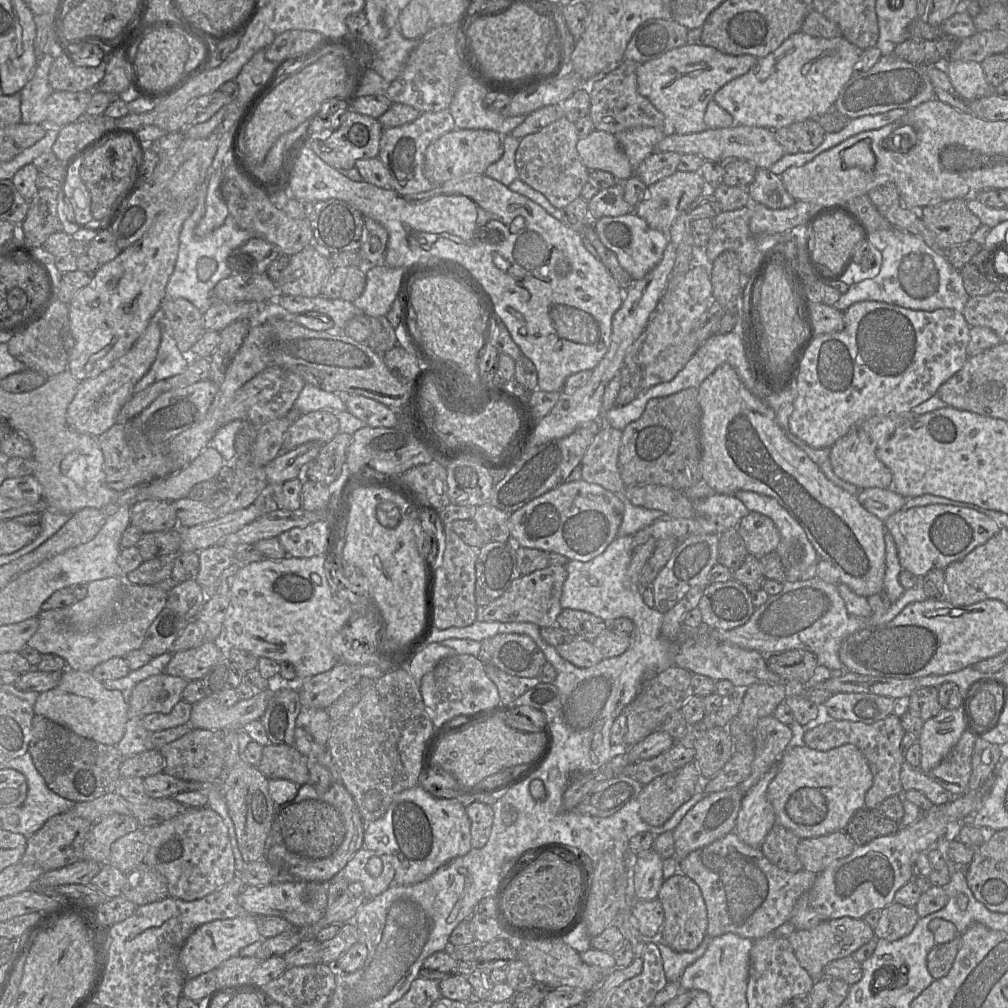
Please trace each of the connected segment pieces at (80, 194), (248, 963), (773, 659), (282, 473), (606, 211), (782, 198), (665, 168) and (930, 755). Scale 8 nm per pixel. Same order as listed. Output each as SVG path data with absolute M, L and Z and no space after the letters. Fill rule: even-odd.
M78 158L68 169L63 195L70 202L74 218L79 225L93 220L91 213L91 197L80 176L83 158Z
M236 956L223 962L215 971L217 988L240 986L251 981L252 973L261 964L256 956Z
M792 649L766 656L768 668L788 681L811 683L818 666L815 654L804 649Z
M309 441L288 452L281 452L265 466L267 484L282 485L286 481L299 479L307 482L309 462L315 459L324 442Z
M621 182L600 190L588 201L590 219L597 221L602 217L617 217L635 212L635 208L624 200L624 188Z
M766 168L757 169L755 179L747 189L751 203L759 203L770 209L788 208L796 202L787 192L781 176Z
M653 152L634 170L647 187L677 171L681 155L676 152Z
M961 708L942 710L924 721L917 743L921 748L919 769L928 773L936 767L957 744L966 730Z

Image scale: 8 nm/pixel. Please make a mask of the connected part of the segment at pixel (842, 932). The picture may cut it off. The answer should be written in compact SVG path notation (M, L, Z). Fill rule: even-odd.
M841 917L823 921L811 929L795 929L788 935L788 940L792 945L800 965L809 973L812 979L816 981L824 976L824 968L828 963L851 956L873 937L875 937L874 929L871 928L864 919Z

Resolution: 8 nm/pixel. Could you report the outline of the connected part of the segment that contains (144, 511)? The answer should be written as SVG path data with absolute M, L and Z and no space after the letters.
M156 499L142 500L131 506L131 525L139 527L144 534L179 527L172 502Z

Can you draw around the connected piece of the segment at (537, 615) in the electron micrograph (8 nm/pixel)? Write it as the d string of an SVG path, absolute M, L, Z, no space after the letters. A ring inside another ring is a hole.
M549 565L528 575L521 575L500 597L487 606L478 608L477 620L482 622L530 622L539 627L554 626L557 616L562 610L560 598L566 578L567 571L561 565Z

